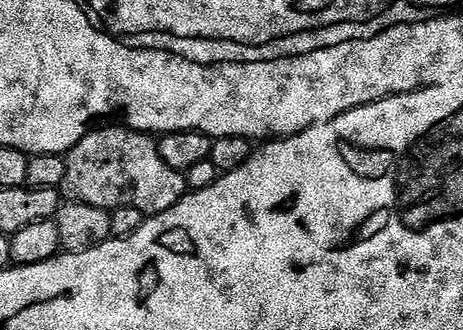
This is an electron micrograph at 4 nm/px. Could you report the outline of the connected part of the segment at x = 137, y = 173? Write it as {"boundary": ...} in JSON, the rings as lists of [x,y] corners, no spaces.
{"boundary":[[[108,125],[89,131],[78,145],[74,145],[68,152],[64,164],[66,177],[58,188],[65,200],[73,203],[94,205],[98,209],[109,213],[117,211],[119,207],[133,207],[144,214],[145,217],[161,215],[169,211],[174,204],[183,199],[188,188],[188,180],[181,172],[170,169],[166,161],[162,161],[162,153],[156,148],[157,140],[151,134],[143,131],[132,131],[123,125]]]}

